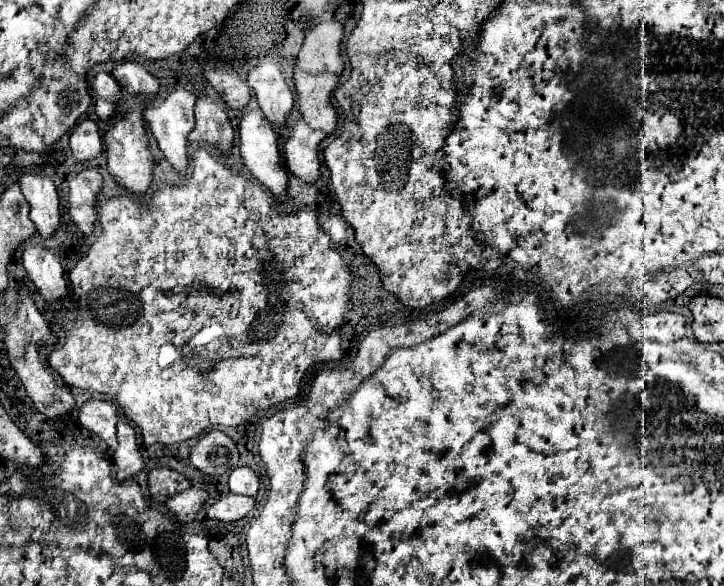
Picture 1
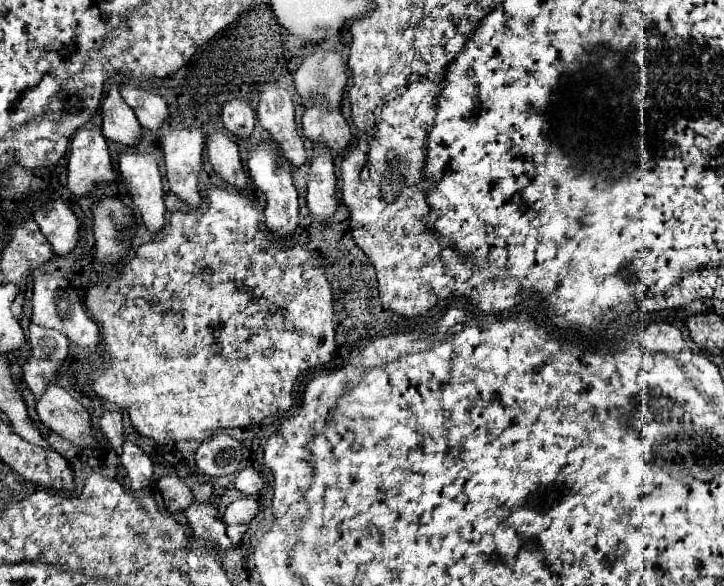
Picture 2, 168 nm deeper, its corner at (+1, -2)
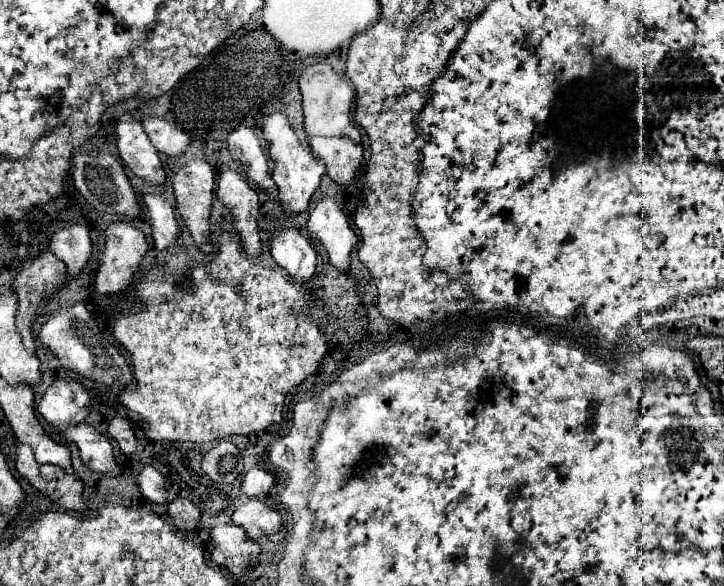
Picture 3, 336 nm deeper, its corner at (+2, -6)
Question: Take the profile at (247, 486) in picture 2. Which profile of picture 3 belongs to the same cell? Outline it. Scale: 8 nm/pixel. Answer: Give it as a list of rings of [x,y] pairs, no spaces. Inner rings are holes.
[[[251,468],[241,482],[241,490],[247,496],[261,496],[267,494],[275,486],[275,476],[263,468]]]

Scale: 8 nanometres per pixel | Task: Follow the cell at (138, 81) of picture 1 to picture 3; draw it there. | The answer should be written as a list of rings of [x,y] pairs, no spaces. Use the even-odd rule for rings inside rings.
[[[145,118],[143,128],[145,128],[151,144],[167,156],[181,158],[187,154],[187,150],[191,146],[189,136],[183,130],[179,130],[175,124],[169,124],[163,118]]]

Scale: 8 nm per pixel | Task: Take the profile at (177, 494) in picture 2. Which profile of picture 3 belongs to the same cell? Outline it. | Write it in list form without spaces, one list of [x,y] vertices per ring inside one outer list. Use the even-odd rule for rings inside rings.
[[[177,498],[171,504],[167,504],[167,512],[181,532],[195,532],[201,524],[199,508],[185,498]]]

